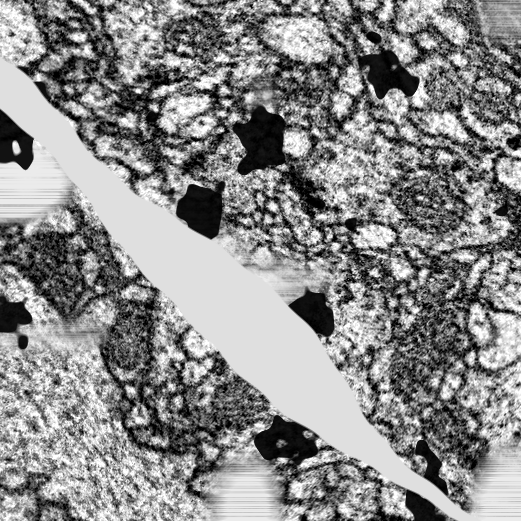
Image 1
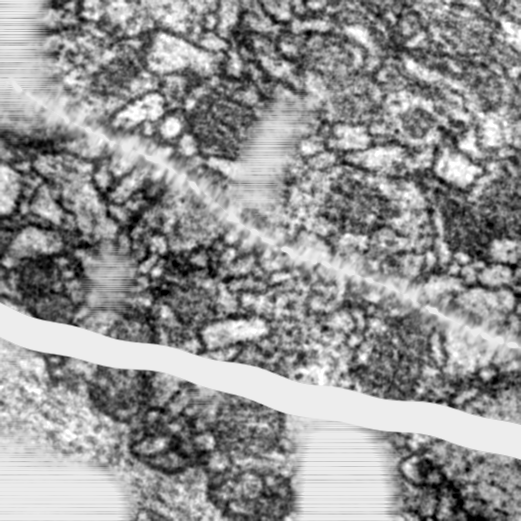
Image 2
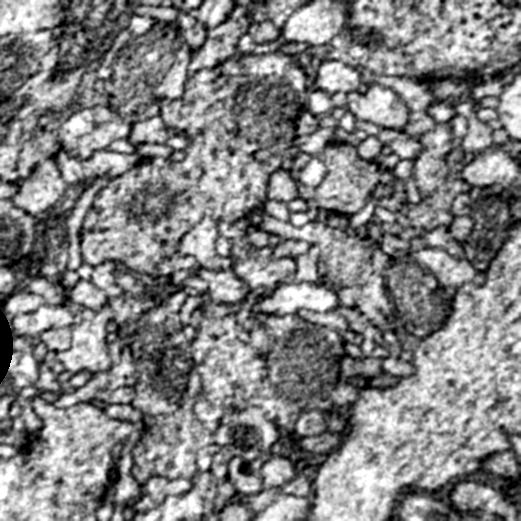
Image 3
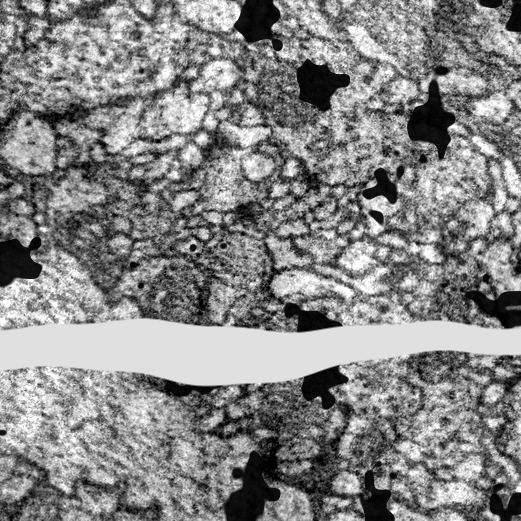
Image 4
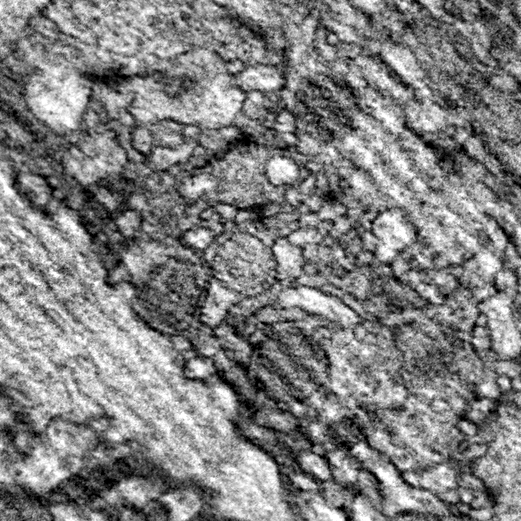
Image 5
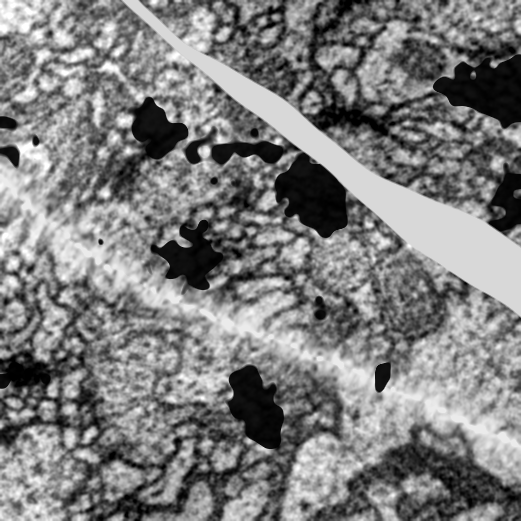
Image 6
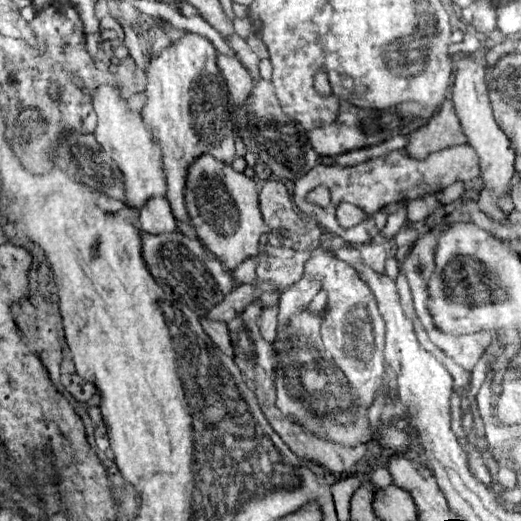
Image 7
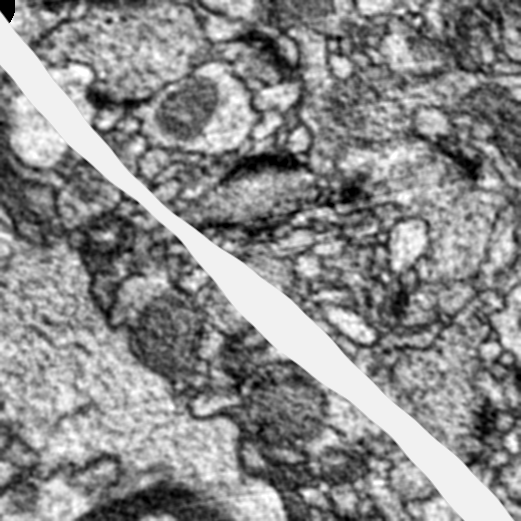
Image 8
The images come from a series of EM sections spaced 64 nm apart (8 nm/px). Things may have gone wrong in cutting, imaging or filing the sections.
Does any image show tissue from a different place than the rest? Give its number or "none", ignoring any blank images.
7

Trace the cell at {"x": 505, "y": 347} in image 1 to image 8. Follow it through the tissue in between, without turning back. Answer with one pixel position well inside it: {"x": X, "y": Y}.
{"x": 507, "y": 323}

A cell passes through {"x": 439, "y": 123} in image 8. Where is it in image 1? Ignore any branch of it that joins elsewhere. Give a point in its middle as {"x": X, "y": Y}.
{"x": 448, "y": 123}

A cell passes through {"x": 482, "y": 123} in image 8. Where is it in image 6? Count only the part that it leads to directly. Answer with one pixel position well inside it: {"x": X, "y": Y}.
{"x": 114, "y": 140}

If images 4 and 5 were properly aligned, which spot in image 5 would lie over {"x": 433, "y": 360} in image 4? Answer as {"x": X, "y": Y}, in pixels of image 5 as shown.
{"x": 423, "y": 363}

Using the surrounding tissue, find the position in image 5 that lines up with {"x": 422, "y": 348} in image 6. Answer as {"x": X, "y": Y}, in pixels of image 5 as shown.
{"x": 157, "y": 343}

